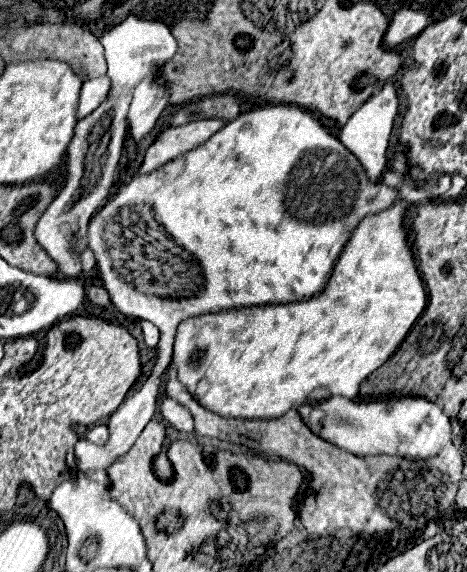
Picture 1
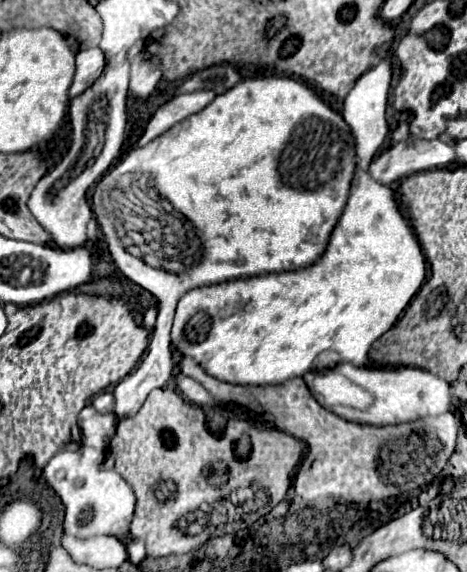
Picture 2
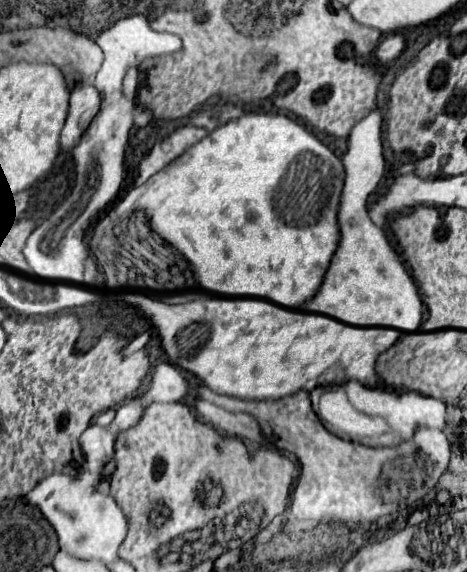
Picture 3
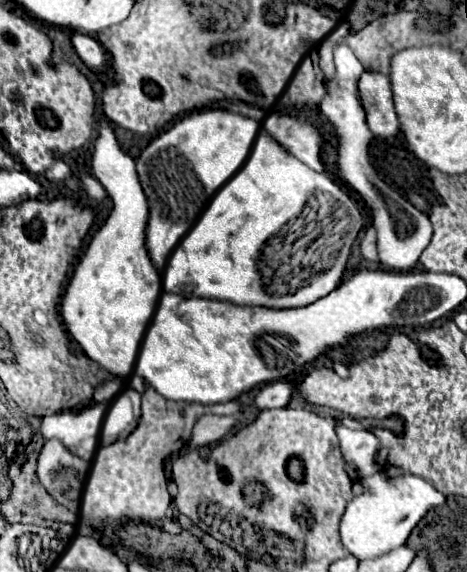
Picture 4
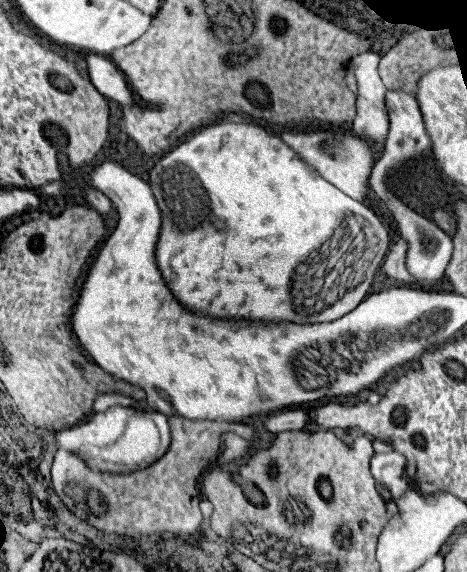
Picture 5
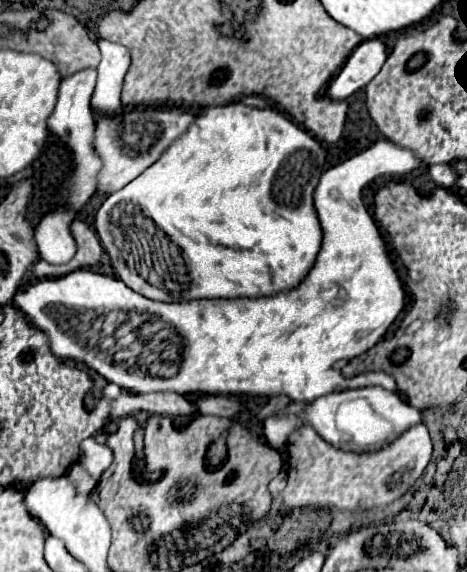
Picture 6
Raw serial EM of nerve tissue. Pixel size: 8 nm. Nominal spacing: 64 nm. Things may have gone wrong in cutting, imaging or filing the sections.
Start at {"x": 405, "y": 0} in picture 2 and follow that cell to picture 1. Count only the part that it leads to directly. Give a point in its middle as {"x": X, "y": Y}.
{"x": 406, "y": 23}

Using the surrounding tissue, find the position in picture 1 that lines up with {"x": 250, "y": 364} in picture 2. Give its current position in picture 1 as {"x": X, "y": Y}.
{"x": 249, "y": 394}

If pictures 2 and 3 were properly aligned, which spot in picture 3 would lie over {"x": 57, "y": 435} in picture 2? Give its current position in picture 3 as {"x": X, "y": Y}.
{"x": 57, "y": 458}

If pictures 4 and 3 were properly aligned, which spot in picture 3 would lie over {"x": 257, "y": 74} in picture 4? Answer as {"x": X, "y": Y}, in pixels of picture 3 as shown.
{"x": 216, "y": 76}

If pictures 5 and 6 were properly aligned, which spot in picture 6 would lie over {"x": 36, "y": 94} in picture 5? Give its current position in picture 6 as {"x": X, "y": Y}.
{"x": 443, "y": 73}

